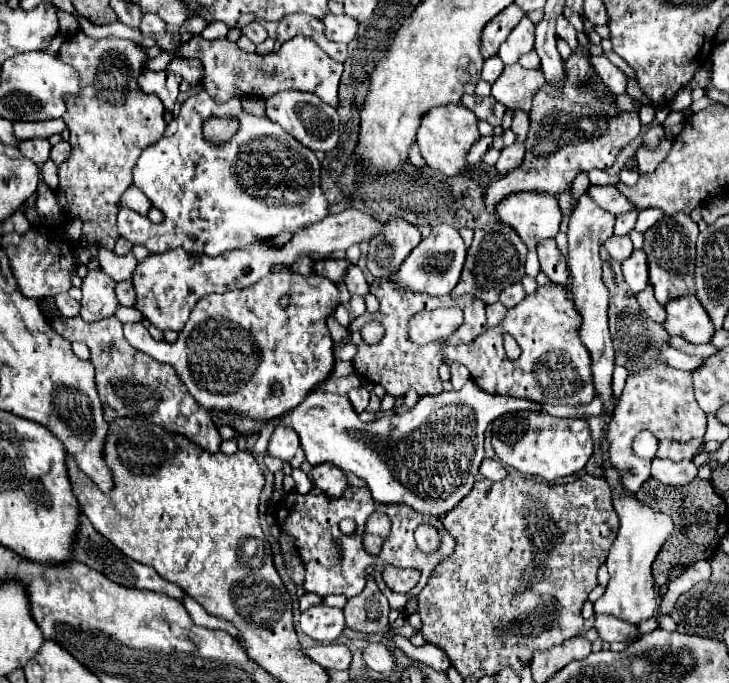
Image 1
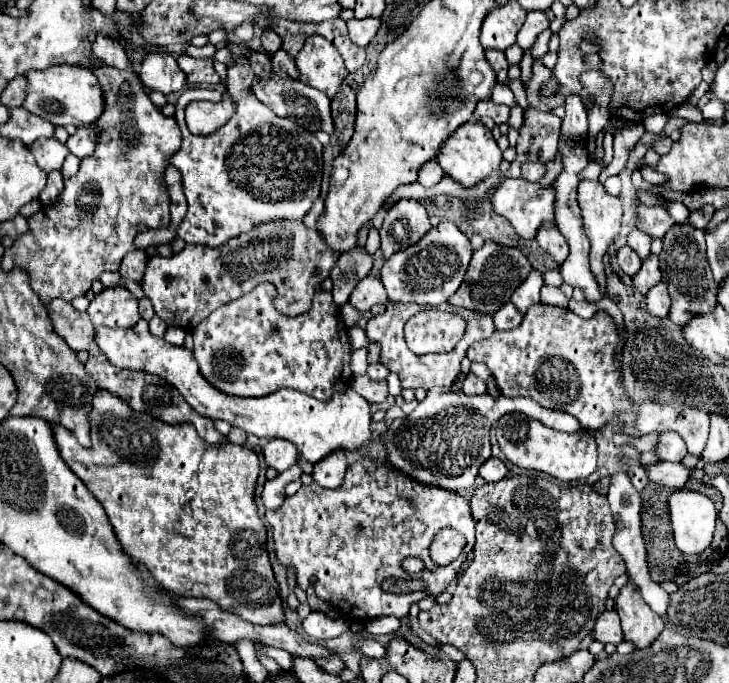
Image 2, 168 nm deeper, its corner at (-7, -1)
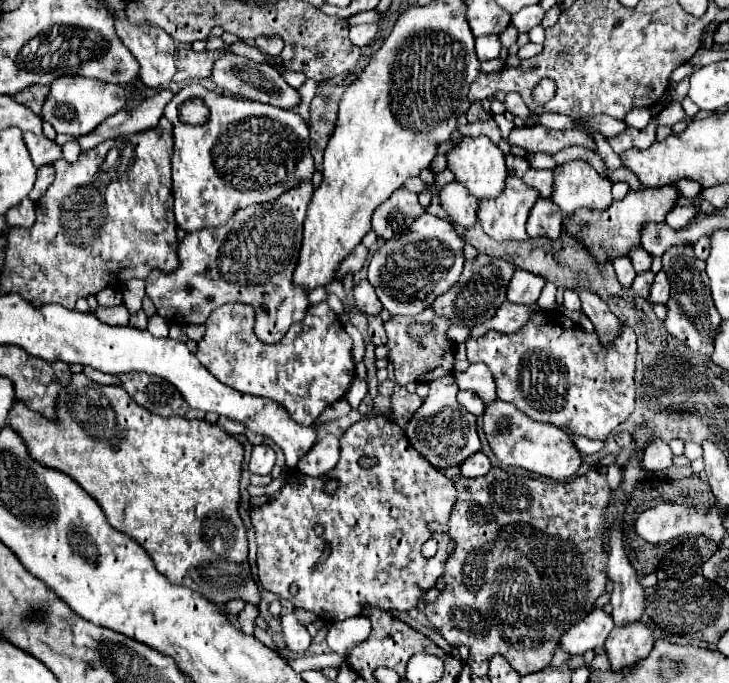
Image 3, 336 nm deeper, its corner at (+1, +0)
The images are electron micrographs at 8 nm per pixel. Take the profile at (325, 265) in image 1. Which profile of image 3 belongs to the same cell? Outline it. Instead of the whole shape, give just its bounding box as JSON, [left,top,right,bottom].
[336,243,368,281]

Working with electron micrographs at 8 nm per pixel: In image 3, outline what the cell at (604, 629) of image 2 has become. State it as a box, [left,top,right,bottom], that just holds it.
[560,607,612,655]

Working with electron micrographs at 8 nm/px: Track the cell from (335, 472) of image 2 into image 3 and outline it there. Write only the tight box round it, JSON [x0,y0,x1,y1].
[298,435,338,477]

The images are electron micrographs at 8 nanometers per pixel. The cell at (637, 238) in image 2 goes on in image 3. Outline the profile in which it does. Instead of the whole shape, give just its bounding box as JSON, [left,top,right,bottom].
[630,247,652,273]

